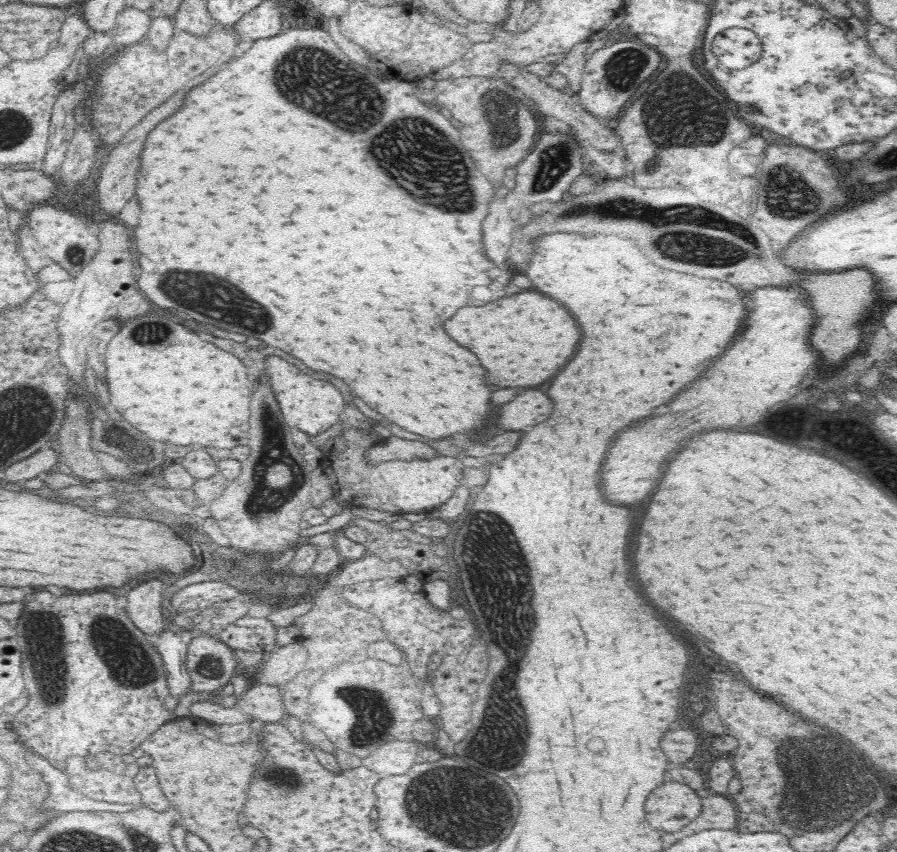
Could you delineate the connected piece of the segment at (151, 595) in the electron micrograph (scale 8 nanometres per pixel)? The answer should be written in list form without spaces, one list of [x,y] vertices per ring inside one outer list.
[[[158,578],[139,582],[123,601],[125,612],[132,623],[150,638],[165,628],[163,613],[166,585]]]

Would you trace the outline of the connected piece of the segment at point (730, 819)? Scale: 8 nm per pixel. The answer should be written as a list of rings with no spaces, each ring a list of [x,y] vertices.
[[[713,793],[709,796],[710,798],[702,797],[702,814],[684,828],[686,836],[700,830],[732,830],[736,826],[736,810],[729,796]]]

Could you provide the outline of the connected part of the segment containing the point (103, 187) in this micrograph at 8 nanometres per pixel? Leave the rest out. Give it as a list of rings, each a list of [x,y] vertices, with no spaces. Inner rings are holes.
[[[188,90],[178,92],[178,94],[172,96],[166,104],[162,104],[162,106],[156,108],[156,110],[152,110],[152,112],[150,112],[138,126],[134,126],[134,128],[118,142],[118,146],[110,152],[108,162],[102,166],[102,174],[100,174],[98,182],[96,182],[96,194],[94,198],[96,198],[96,202],[100,203],[100,210],[114,217],[114,214],[118,214],[118,212],[126,206],[126,202],[134,196],[134,190],[136,190],[136,172],[140,170],[140,152],[142,152],[142,148],[144,148],[144,140],[146,140],[148,132],[154,130],[156,124],[160,124],[162,120],[166,120],[168,116],[172,116],[172,114],[182,106],[186,94],[188,94]]]

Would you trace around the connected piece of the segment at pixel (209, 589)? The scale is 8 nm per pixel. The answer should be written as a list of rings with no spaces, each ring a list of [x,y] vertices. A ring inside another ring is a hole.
[[[201,579],[198,584],[190,584],[190,586],[186,586],[186,588],[182,588],[182,590],[178,591],[169,599],[169,604],[173,606],[179,614],[180,612],[186,612],[186,610],[208,608],[208,606],[212,606],[212,602],[222,603],[222,600],[228,600],[228,598],[230,598],[230,594],[228,594],[227,584],[222,581],[214,581],[210,579],[205,582]]]

